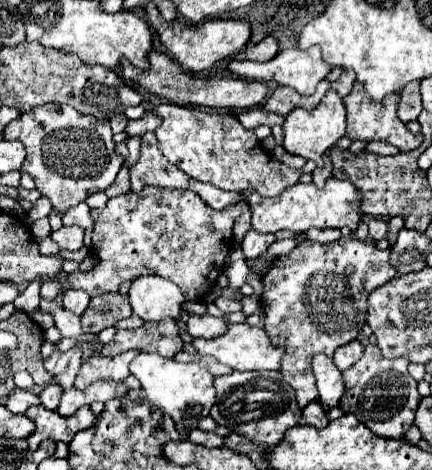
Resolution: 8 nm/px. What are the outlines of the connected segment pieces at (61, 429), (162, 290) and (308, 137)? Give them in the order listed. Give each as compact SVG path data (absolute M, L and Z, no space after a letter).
M43 405L29 407L29 411L25 415L29 419L33 419L37 425L37 429L27 437L31 451L35 451L41 445L41 441L45 441L45 439L69 443L77 431L89 429L95 423L95 415L91 413L91 409L87 405L83 405L71 417L61 417L57 411L49 411Z
M159 275L135 279L131 283L129 297L133 303L133 313L143 321L161 321L165 317L179 319L181 305L185 303L179 287L169 283L169 279L161 279Z
M329 89L327 95L323 97L323 101L313 111L307 111L307 109L291 111L287 115L285 123L283 123L283 131L285 131L283 147L289 153L301 155L305 159L313 159L317 165L321 165L325 151L329 151L345 135L345 105L343 105L343 99L337 95L335 89Z

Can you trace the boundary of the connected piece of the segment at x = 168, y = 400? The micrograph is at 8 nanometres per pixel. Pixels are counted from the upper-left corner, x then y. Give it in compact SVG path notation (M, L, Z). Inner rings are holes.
M139 353L131 361L131 373L141 381L151 403L161 407L175 421L181 421L185 429L195 429L199 419L207 417L215 405L215 377L199 363L179 363L175 359L165 359L159 353Z

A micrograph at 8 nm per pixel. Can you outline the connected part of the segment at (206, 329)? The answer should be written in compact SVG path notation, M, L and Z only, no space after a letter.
M191 315L187 321L187 331L193 337L217 337L227 331L227 321L223 317Z

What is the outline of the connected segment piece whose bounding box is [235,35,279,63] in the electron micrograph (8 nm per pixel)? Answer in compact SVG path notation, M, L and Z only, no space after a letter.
M265 37L261 43L257 43L257 45L253 45L253 47L247 47L247 49L243 49L243 51L239 51L237 55L235 55L235 59L251 59L251 61L271 61L275 55L277 55L277 51L279 51L279 43L277 43L277 39L275 37Z

